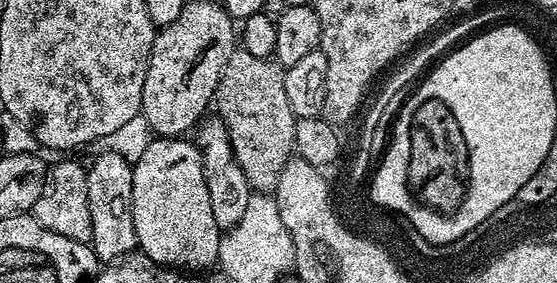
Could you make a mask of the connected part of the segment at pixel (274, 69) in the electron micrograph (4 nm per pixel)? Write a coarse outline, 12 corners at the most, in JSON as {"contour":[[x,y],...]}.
{"contour":[[236,48],[214,109],[255,192],[295,149],[284,67]]}

